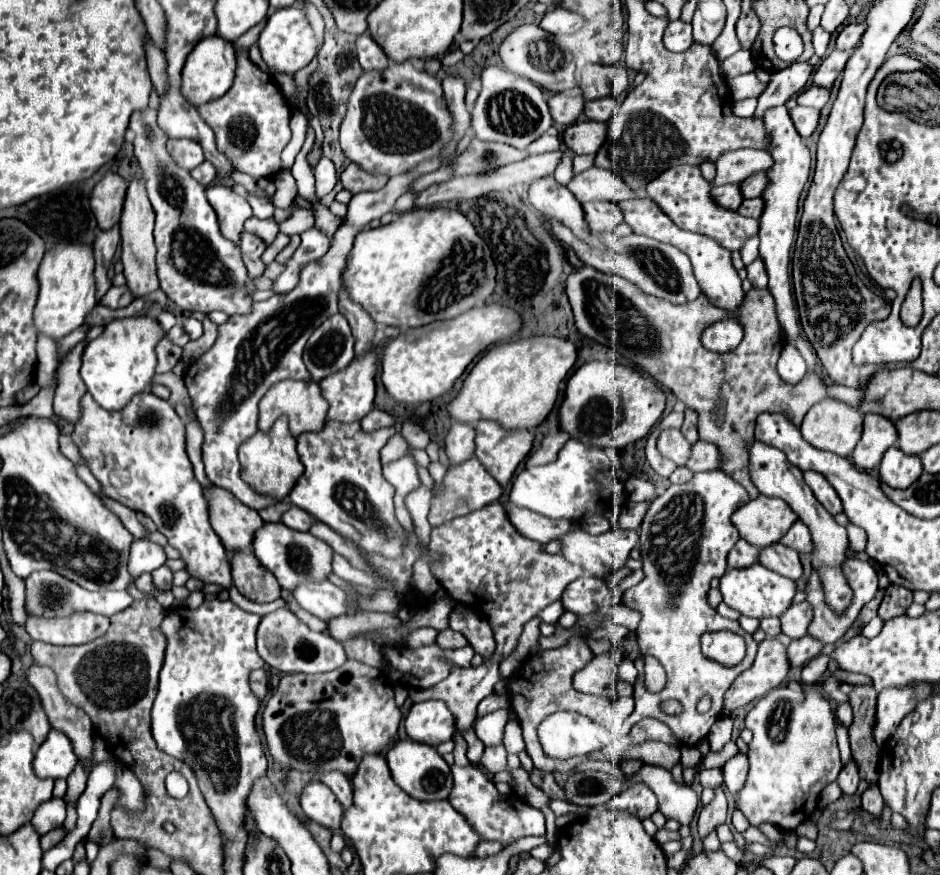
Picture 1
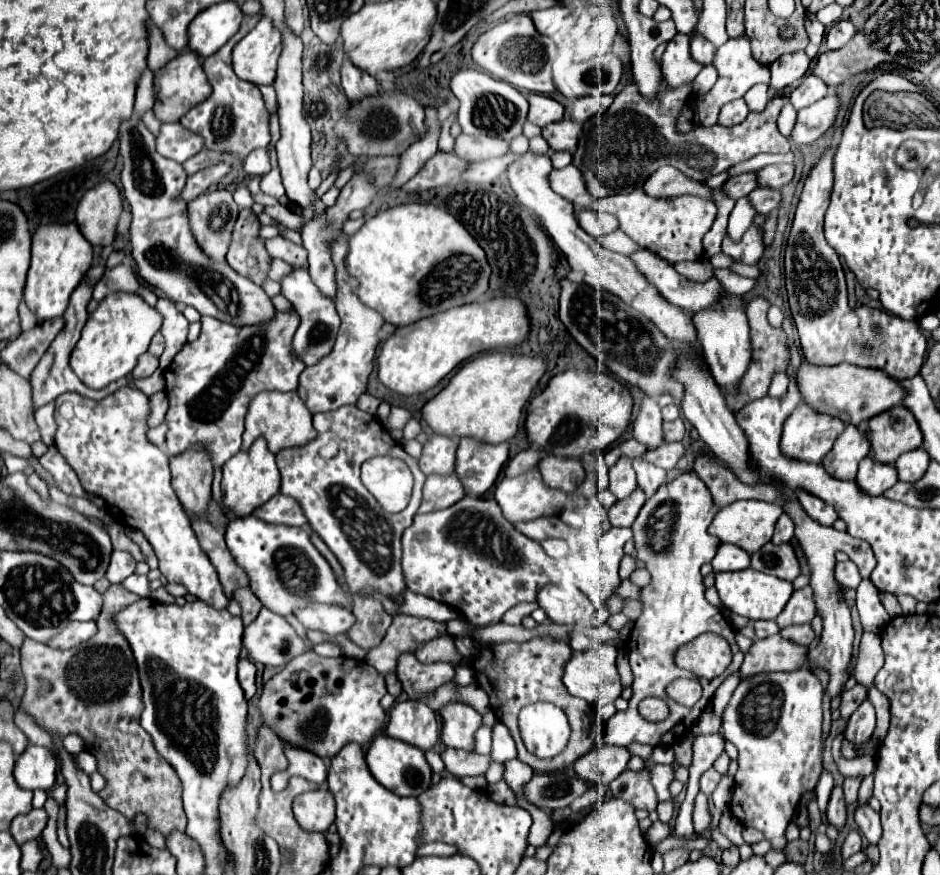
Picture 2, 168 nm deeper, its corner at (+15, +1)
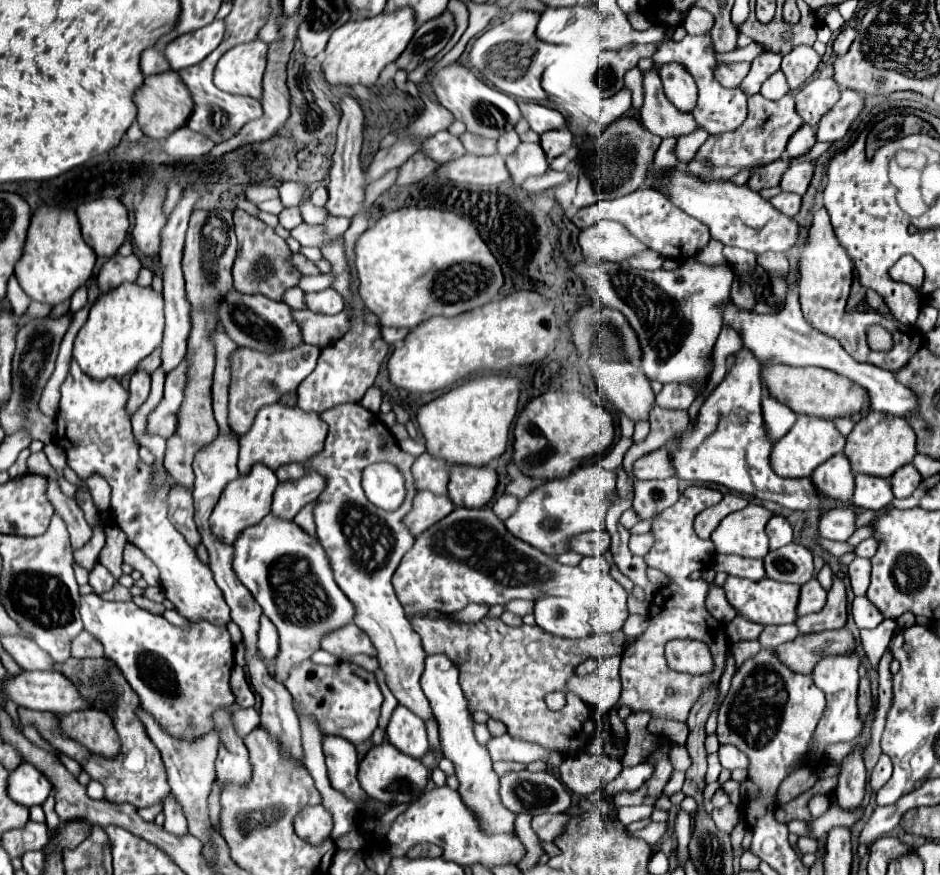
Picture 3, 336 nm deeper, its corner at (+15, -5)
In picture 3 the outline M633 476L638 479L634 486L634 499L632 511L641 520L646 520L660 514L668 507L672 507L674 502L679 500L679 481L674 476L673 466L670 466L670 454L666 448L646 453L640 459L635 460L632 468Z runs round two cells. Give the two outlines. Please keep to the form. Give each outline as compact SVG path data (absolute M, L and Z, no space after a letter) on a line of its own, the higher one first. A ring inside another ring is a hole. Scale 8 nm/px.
M666 448L646 453L635 460L632 468L633 476L638 480L662 480L674 476L670 466L670 454Z
M676 476L662 480L638 480L634 486L632 511L641 520L660 514L679 500L679 481Z

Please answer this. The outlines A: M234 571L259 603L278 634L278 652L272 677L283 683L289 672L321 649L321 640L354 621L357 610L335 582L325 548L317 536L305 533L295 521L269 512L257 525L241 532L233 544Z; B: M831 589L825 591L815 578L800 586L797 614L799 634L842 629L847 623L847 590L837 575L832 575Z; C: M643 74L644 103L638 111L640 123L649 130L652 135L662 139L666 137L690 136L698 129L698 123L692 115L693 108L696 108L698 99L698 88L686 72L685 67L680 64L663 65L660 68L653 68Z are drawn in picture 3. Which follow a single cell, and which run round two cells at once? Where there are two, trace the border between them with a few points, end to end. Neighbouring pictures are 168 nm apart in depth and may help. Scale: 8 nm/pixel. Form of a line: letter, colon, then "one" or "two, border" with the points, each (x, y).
A: one
B: two, border (828, 591), (821, 608), (815, 612), (798, 617)
C: two, border (658, 68), (658, 76), (666, 98), (679, 111), (691, 113)

